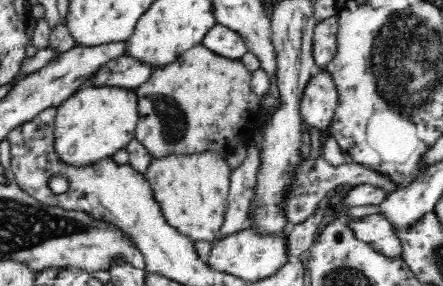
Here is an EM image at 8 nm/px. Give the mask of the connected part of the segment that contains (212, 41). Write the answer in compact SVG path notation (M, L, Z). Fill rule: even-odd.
M220 23L213 26L202 44L210 48L210 50L216 51L216 54L231 59L240 59L241 56L244 56L249 51L247 43L244 42L238 32Z

